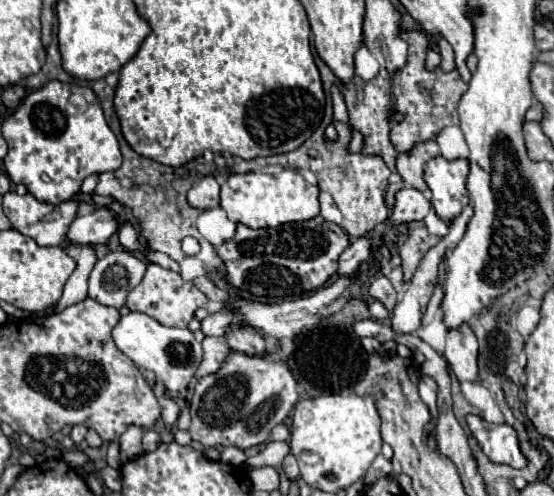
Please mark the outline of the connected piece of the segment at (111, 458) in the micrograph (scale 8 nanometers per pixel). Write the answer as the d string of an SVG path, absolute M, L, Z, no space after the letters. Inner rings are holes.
M116 439L116 441L112 441L112 443L108 445L108 455L106 455L108 465L114 467L114 469L118 469L118 467L120 467L120 461L116 461L118 457L120 457L120 441Z

